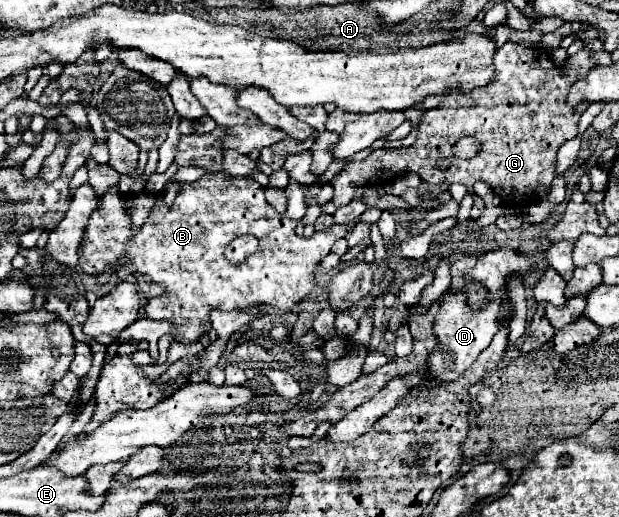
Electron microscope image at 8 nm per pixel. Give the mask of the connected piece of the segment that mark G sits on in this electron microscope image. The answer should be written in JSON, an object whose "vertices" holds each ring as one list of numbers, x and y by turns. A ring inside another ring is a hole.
{"vertices":[[520,43,502,45,494,55,496,73,490,87,478,87,468,93,452,91,440,107,426,111,426,117,418,127,418,137,414,145,400,149,376,149,366,159,350,161,334,177,332,185,336,193,334,199,322,207,322,213,334,213,340,205,344,205,346,187,394,179,406,171,418,173,422,181,430,185,466,185,466,179,482,179,508,205,530,201,528,193,538,183,552,183,556,175,556,153,562,143,578,135,578,119,588,107,578,105,574,109,568,109,566,95,568,89,578,79,584,79,596,63,590,61,590,51,586,49,568,57,568,63,570,67,568,71,564,71,564,67,552,67,550,57,542,49,524,47],[466,135,482,141,482,153,470,161,452,157,452,145],[440,159,450,159,452,165,442,171,436,167,436,161]]}

